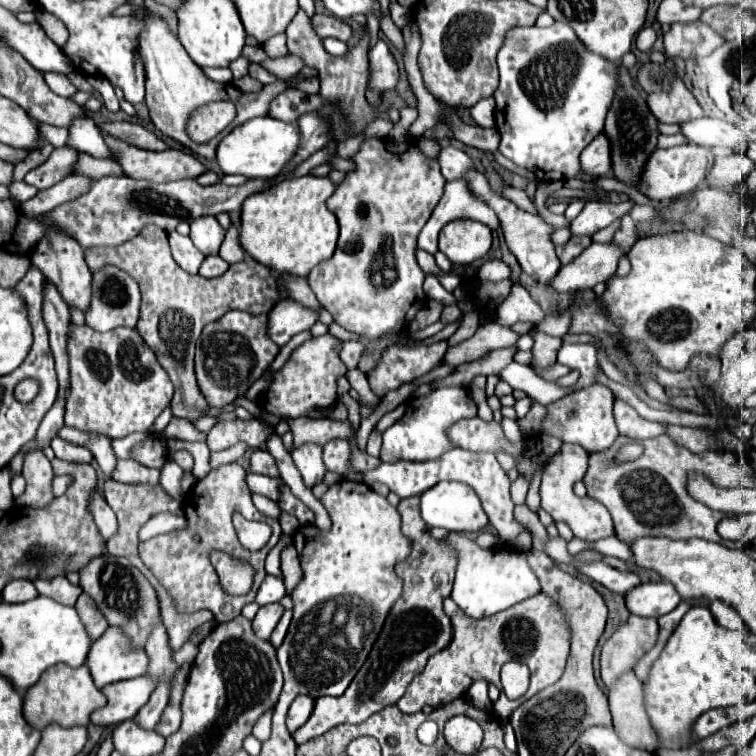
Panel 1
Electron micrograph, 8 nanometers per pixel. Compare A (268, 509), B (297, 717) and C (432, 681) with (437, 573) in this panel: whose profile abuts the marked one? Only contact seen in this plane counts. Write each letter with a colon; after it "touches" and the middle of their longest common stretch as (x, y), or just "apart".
A: apart
B: touches (307, 719)
C: touches (433, 653)

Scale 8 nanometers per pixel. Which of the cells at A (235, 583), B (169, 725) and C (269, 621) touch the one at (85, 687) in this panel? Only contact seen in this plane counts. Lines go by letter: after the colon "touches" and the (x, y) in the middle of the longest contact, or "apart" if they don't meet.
A: apart
B: apart
C: apart

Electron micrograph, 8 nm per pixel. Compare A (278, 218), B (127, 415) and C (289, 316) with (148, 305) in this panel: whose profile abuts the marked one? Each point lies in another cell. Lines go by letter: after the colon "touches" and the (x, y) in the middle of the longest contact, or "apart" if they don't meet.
A: touches (262, 265)
B: touches (158, 361)
C: touches (272, 307)

